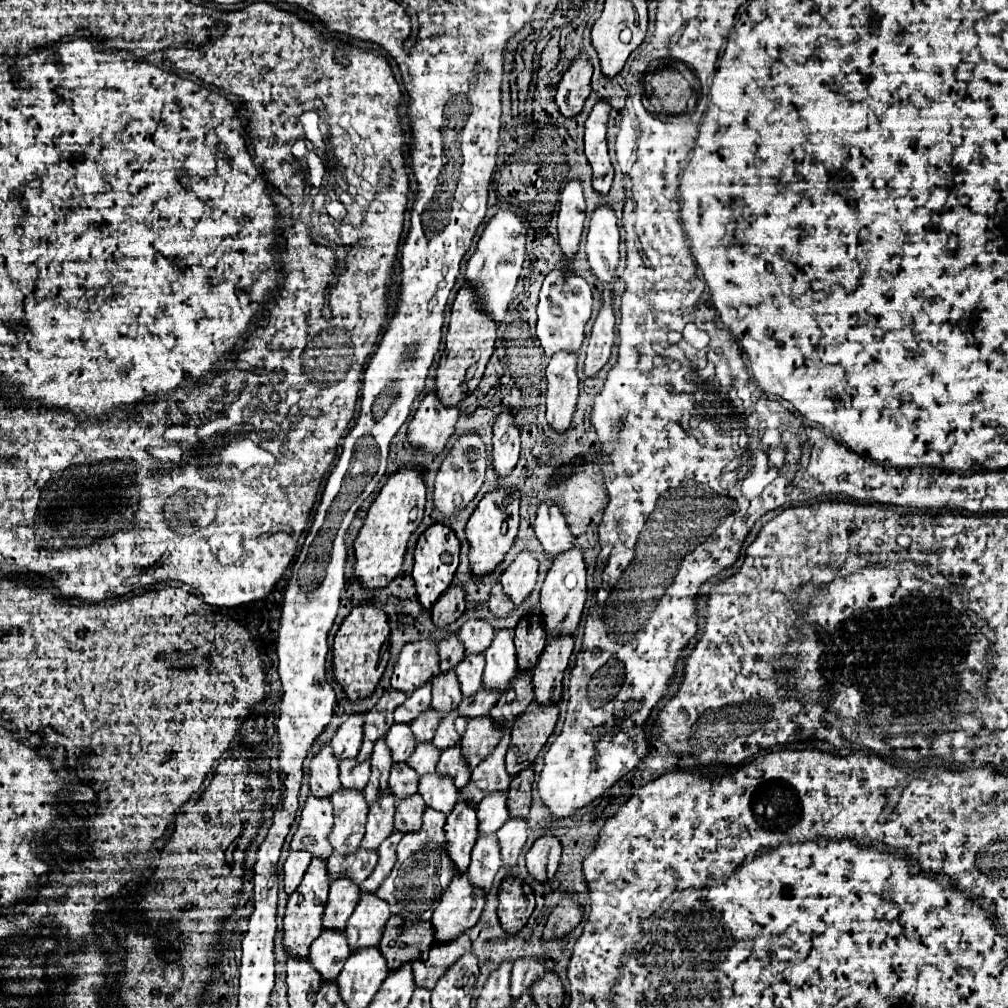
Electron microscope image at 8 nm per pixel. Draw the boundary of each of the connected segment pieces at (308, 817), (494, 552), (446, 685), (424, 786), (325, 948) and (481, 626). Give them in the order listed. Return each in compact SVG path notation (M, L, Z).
M309 796L301 812L299 828L291 840L291 850L307 850L311 856L327 860L333 854L329 834L333 826L333 806L329 798Z
M493 490L489 492L475 512L471 514L467 522L467 540L469 540L469 562L471 562L471 572L475 578L483 578L491 574L505 558L509 548L513 546L513 540L517 536L519 528L519 492L515 490Z
M449 670L447 674L439 674L431 680L433 684L433 700L431 708L437 710L441 716L449 714L461 704L461 692L459 692L459 682L455 678L455 672Z
M425 774L419 780L419 794L429 808L441 810L443 814L449 814L457 802L455 784L451 782L451 778L439 774Z
M323 930L311 944L309 962L321 974L323 982L333 982L343 970L343 962L349 958L349 946L343 932Z
M471 618L463 624L463 628L457 634L459 634L459 642L463 642L465 654L483 654L487 646L491 646L491 638L495 636L495 630L485 620Z

